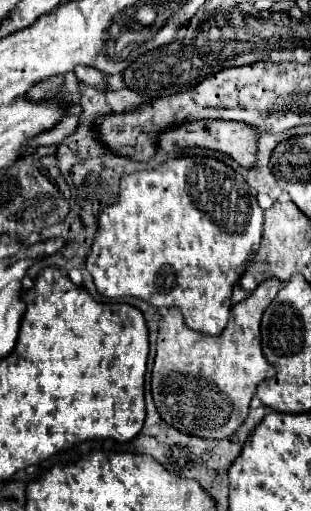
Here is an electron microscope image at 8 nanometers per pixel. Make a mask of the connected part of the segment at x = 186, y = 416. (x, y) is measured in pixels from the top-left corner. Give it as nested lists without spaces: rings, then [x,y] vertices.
[[[277,277],[261,281],[247,299],[231,307],[227,327],[215,337],[189,329],[177,307],[167,309],[159,323],[151,391],[157,411],[169,425],[187,435],[225,439],[247,419],[255,387],[275,375],[261,351],[259,323],[281,287]]]

